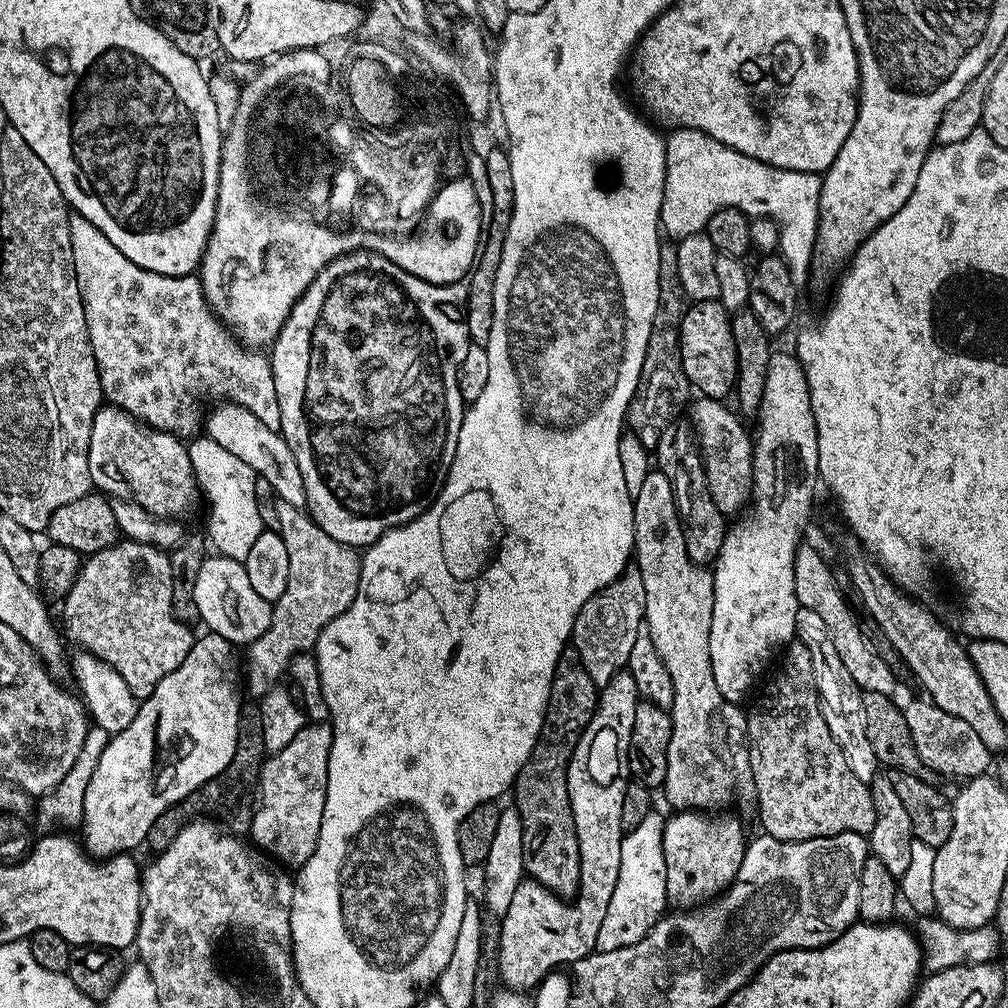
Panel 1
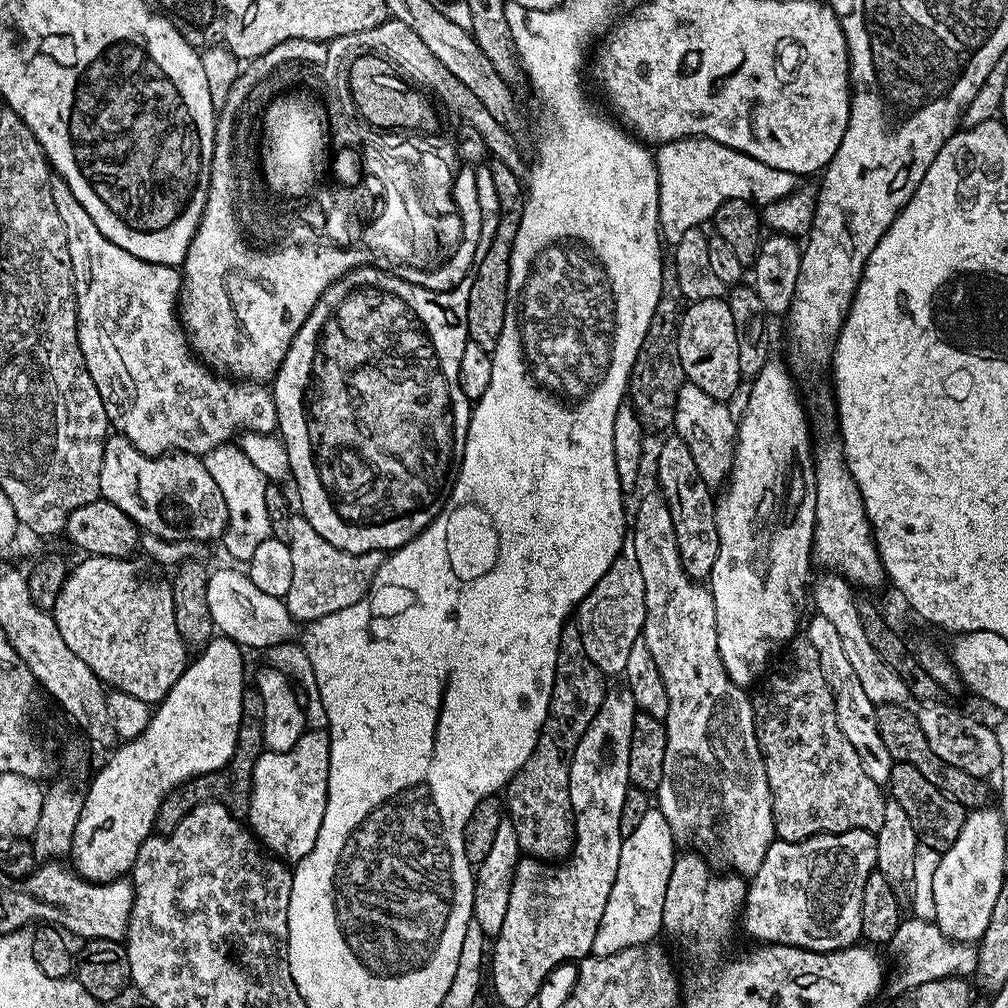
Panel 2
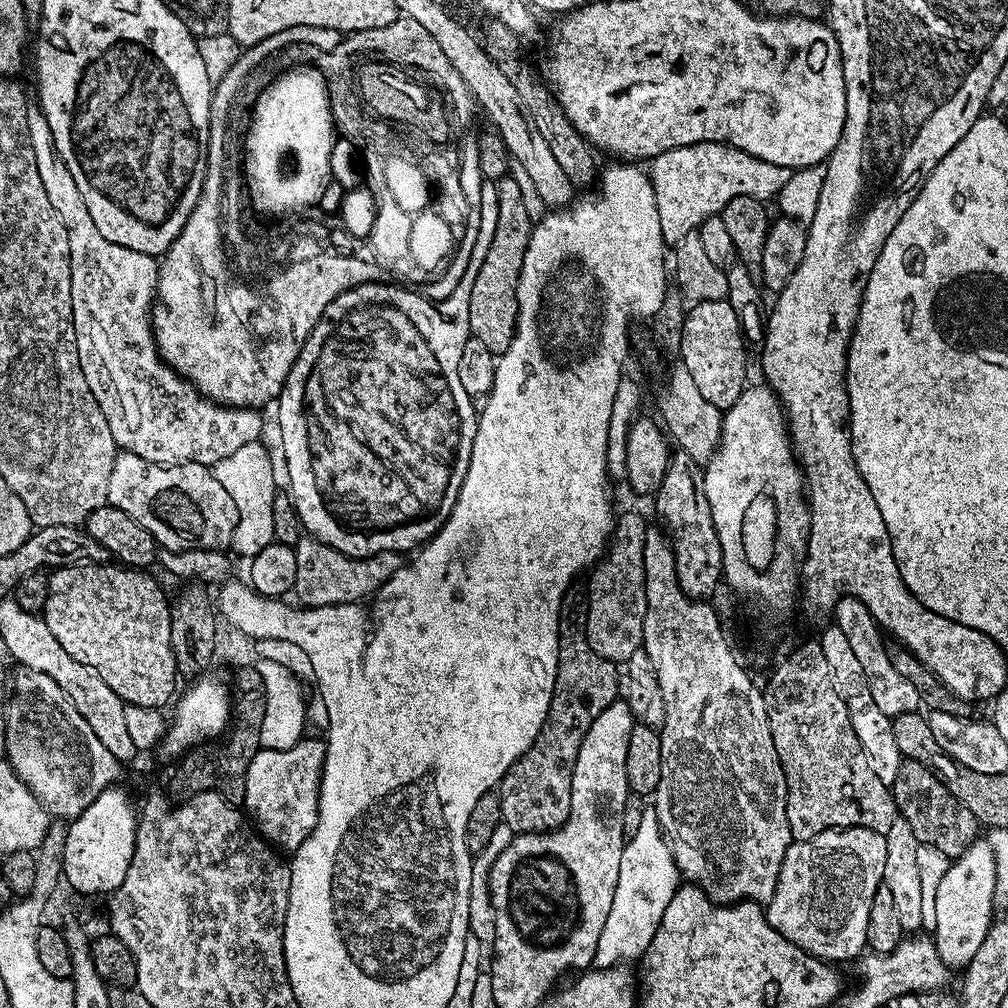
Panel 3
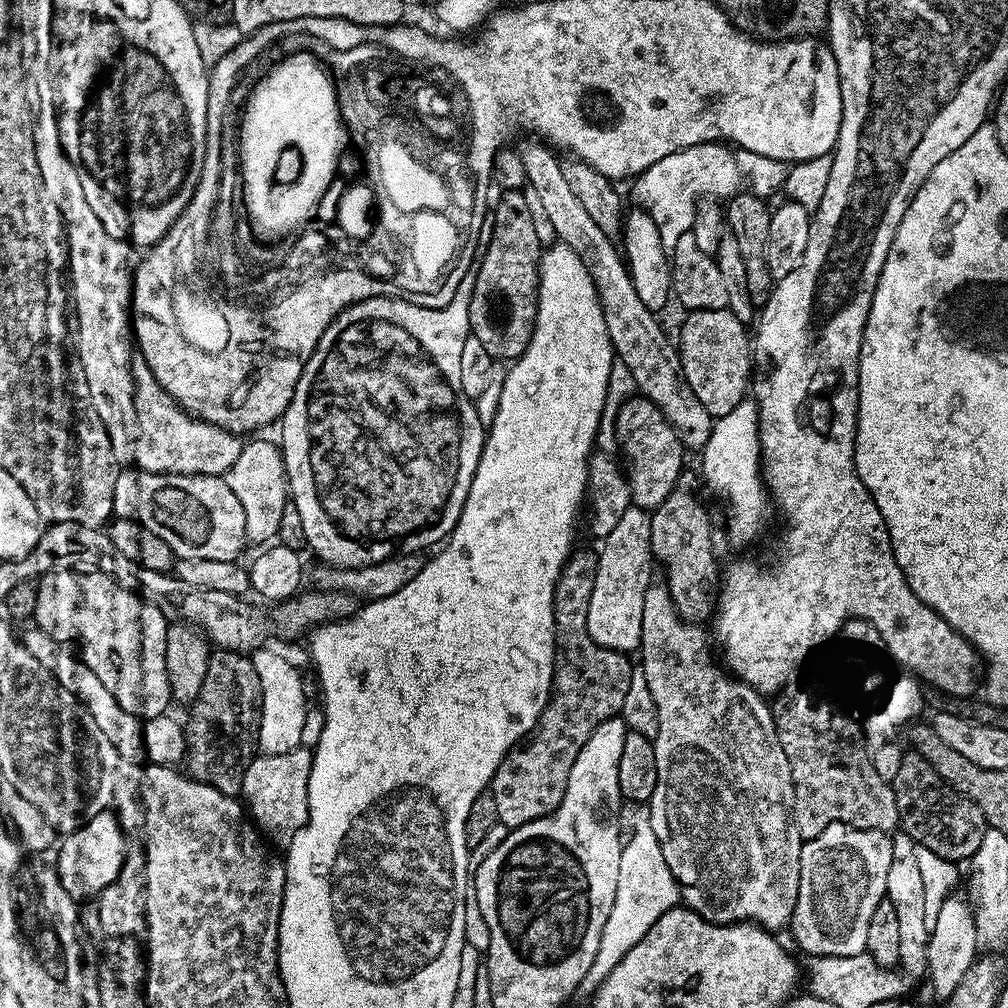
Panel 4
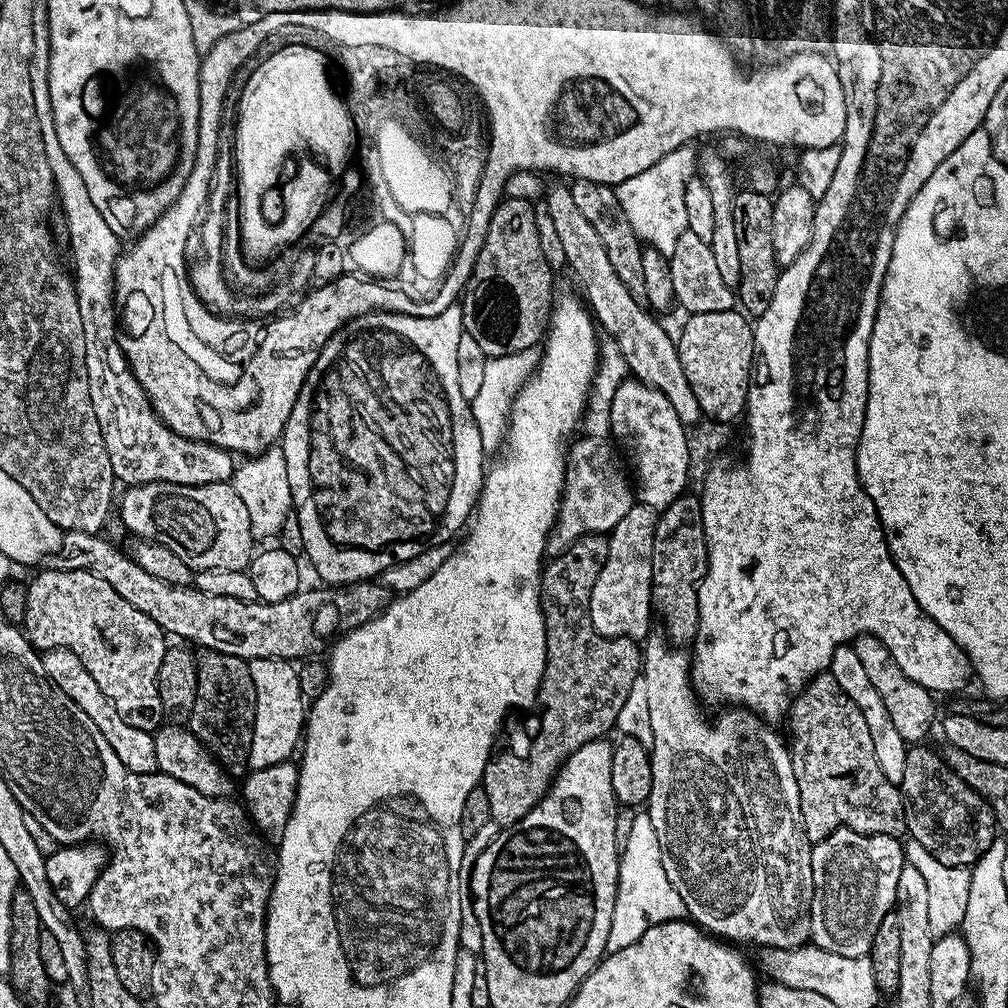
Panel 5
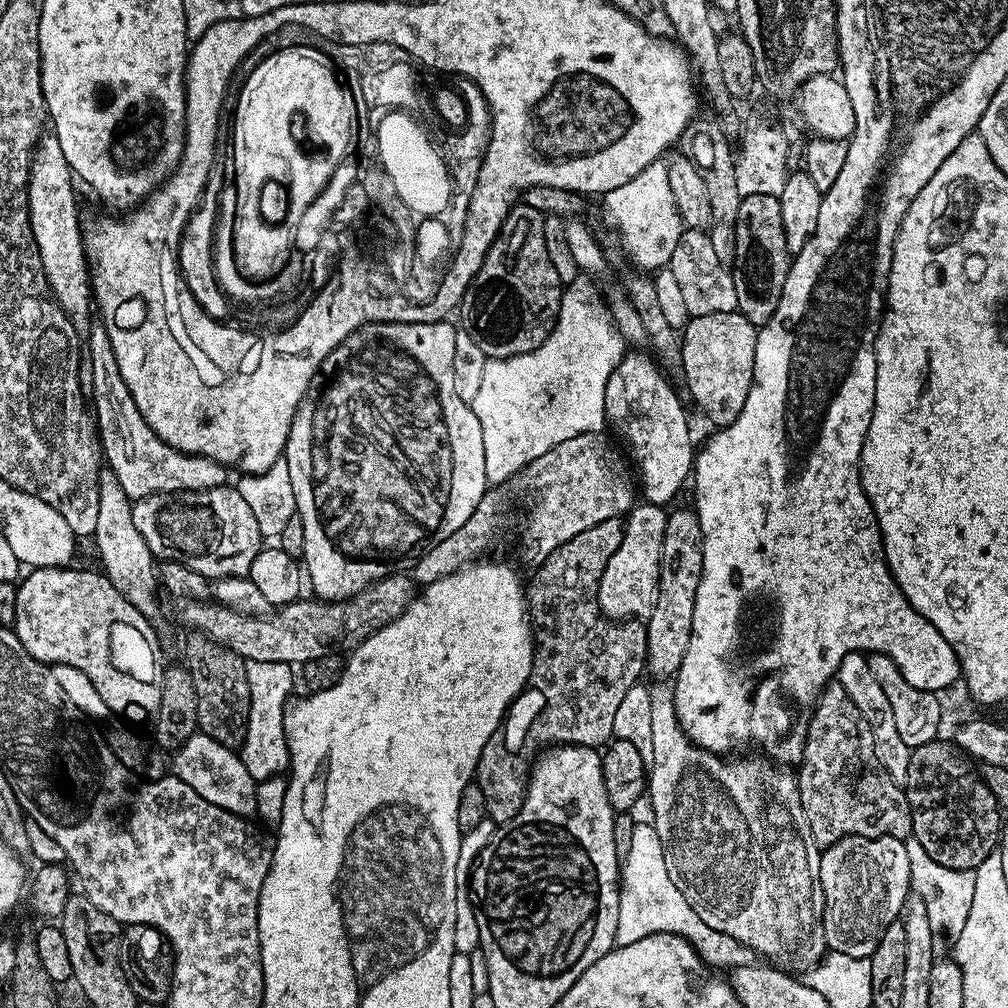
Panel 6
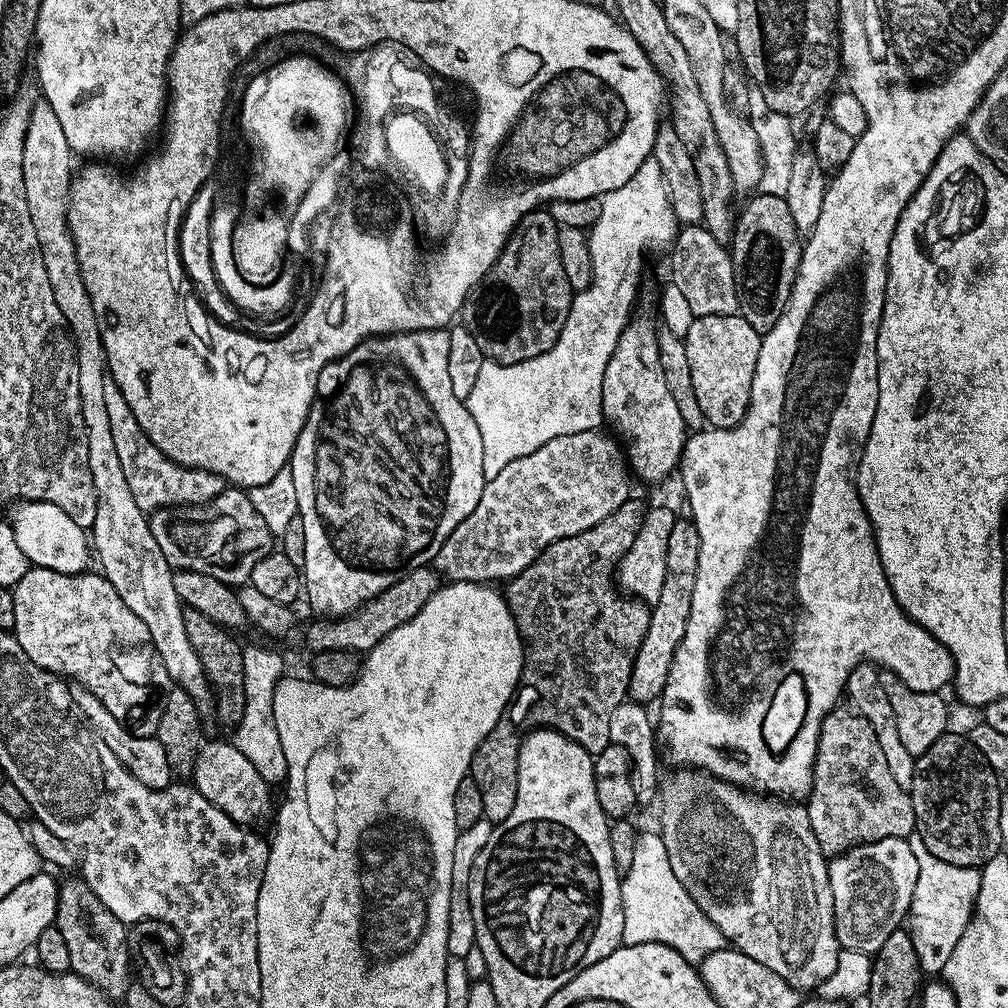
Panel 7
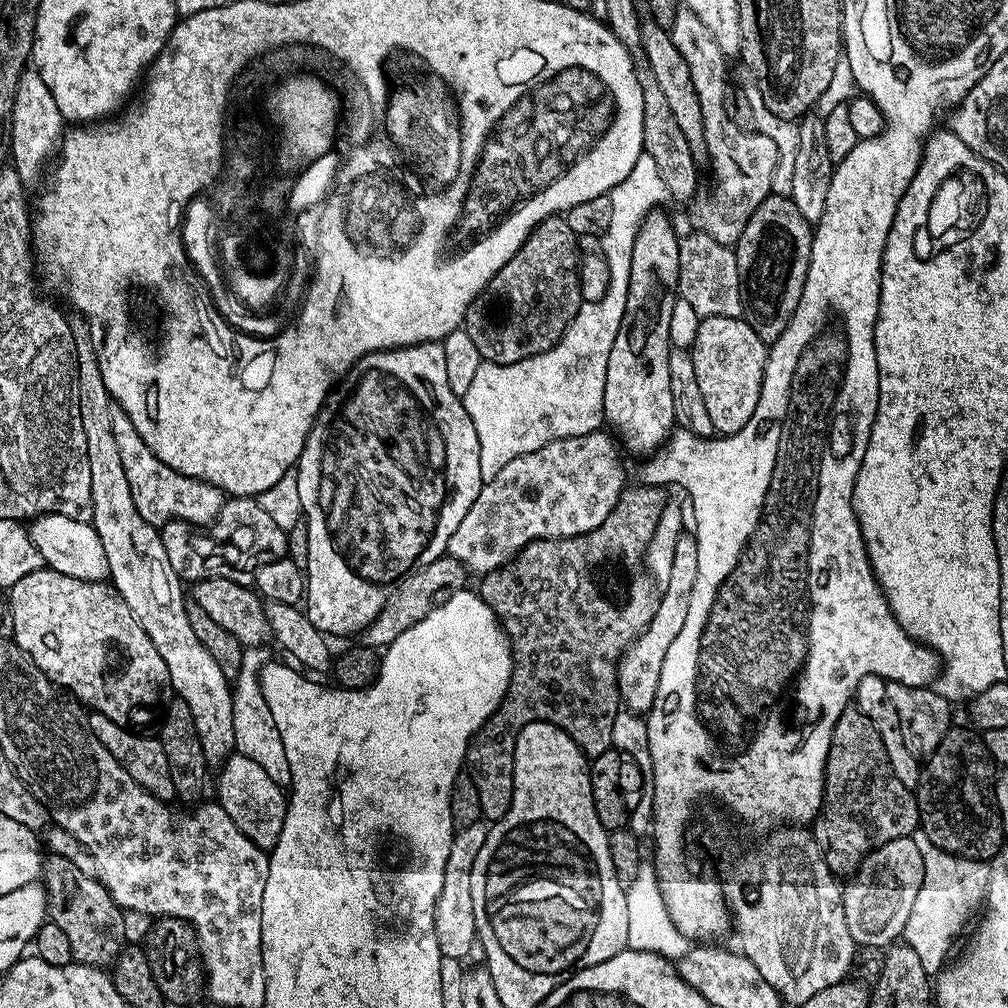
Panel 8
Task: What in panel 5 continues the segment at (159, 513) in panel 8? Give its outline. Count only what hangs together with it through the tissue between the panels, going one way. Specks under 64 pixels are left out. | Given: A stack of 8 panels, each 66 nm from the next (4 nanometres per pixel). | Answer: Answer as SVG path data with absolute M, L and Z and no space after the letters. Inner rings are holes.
M37 2L33 7L34 52L30 59L30 84L34 90L34 106L38 126L44 143L44 157L48 159L48 168L52 171L54 196L64 210L64 220L68 223L68 240L72 243L72 264L76 267L74 283L76 285L76 301L82 314L82 334L86 338L86 374L90 386L90 402L94 406L94 414L98 414L98 426L102 426L102 438L106 442L106 454L110 454L110 466L114 470L117 481L124 486L149 484L150 482L170 482L182 486L206 486L207 484L227 484L231 481L234 471L233 453L217 444L207 444L204 440L191 440L170 430L161 421L148 400L144 387L132 373L118 335L118 312L114 307L114 281L116 279L116 262L121 255L121 237L116 236L106 226L106 218L98 214L98 206L90 202L90 194L86 191L86 182L82 182L82 174L74 170L74 162L66 158L66 150L62 150L62 142L56 137L56 123L50 102L50 86L48 71L50 70L50 34L48 33L47 3Z

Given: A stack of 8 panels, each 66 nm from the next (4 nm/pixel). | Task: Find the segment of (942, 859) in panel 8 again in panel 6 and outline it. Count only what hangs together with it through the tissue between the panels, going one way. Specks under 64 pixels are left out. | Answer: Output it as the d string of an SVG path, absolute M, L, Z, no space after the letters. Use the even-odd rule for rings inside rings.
M915 838L907 841L910 854L910 874L915 895L926 902L926 914L930 917L930 934L933 944L951 945L962 934L966 927L966 917L970 915L970 902L974 902L975 871L954 870L950 866L942 866L922 850L922 842Z

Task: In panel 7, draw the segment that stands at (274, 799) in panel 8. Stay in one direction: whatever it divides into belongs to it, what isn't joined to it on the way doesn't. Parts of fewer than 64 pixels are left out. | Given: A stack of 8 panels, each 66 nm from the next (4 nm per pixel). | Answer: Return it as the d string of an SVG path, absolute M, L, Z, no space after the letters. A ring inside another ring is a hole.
M214 740L212 742L205 741L198 752L195 760L195 768L192 775L192 784L195 791L202 794L208 802L214 806L218 806L226 815L238 825L245 828L259 828L258 826L267 822L274 814L274 800L272 804L271 785L268 785L258 770L251 765L250 760L236 747L231 741L222 742Z

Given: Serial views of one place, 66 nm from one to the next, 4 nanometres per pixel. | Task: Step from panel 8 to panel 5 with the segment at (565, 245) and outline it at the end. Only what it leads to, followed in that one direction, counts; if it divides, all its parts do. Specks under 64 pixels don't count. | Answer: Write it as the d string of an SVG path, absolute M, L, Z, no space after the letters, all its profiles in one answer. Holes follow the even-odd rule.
M522 198L501 199L490 218L484 245L472 267L472 277L462 288L466 335L474 338L474 342L478 342L478 346L482 346L489 357L518 354L527 347L537 347L545 339L550 327L550 313L554 307L552 277L554 271L547 265L539 246L533 201Z

